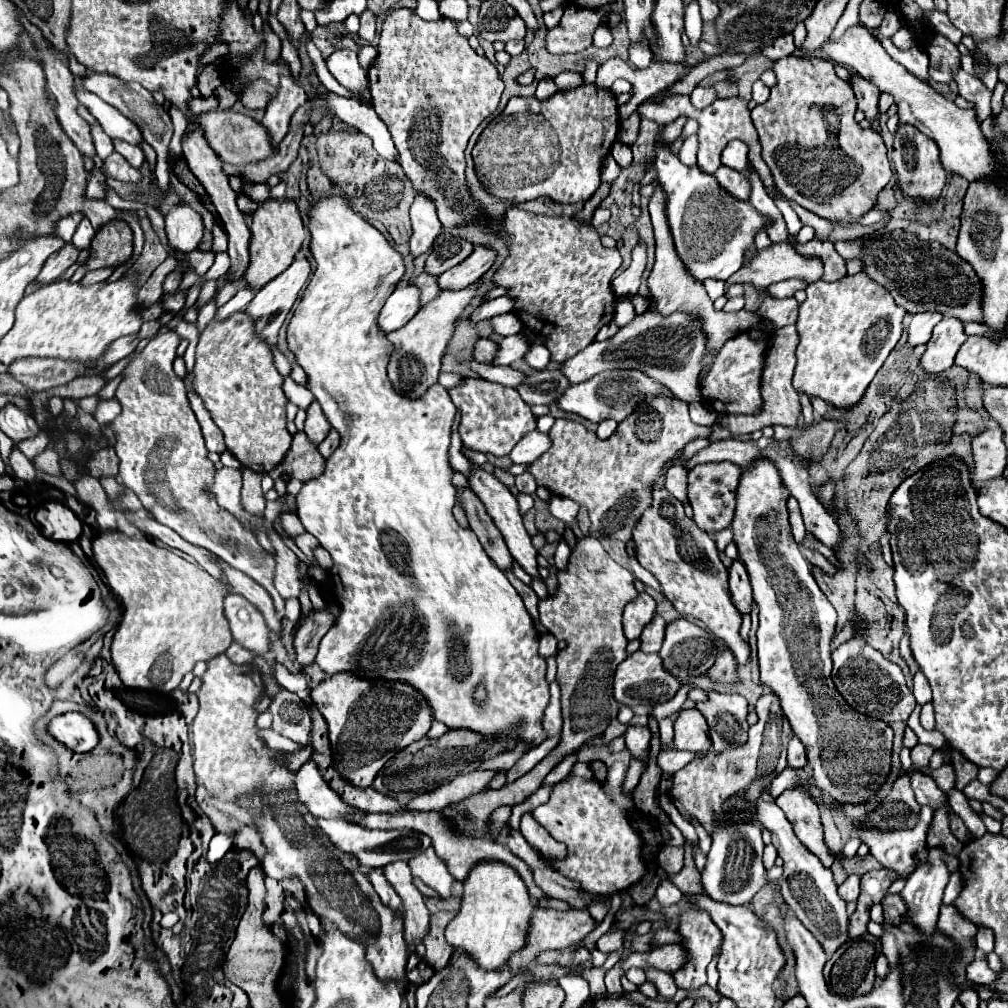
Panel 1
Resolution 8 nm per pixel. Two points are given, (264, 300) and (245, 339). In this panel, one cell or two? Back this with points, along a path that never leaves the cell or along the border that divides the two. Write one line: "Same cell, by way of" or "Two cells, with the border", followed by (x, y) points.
Two cells, with the border (245, 311), (254, 320), (254, 333), (257, 333), (262, 341), (266, 341), (270, 345), (274, 356), (274, 365), (277, 365), (277, 370), (284, 376)

